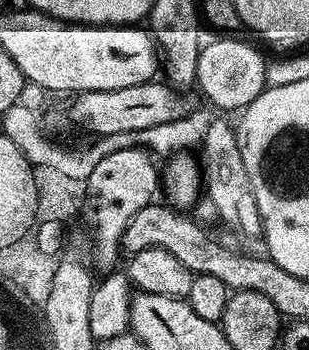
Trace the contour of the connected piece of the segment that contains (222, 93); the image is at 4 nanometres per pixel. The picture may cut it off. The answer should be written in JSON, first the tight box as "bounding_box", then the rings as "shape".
{"bounding_box":[195,36,267,112],"shape":[[[217,36],[214,42],[206,41],[200,47],[195,86],[205,93],[210,107],[218,106],[221,110],[240,112],[267,89],[265,84],[267,58],[264,58],[251,43],[225,37],[229,36]]]}

